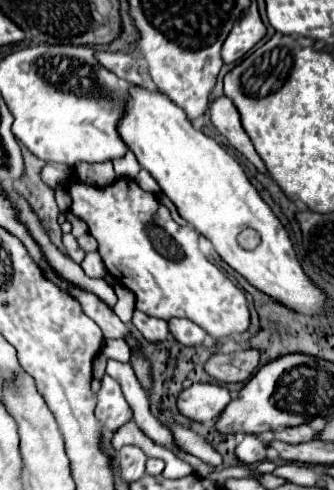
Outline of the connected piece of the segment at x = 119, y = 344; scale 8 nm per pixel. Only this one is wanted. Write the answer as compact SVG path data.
M105 340L102 346L102 352L107 359L122 361L122 363L126 363L131 357L131 349L123 340Z

